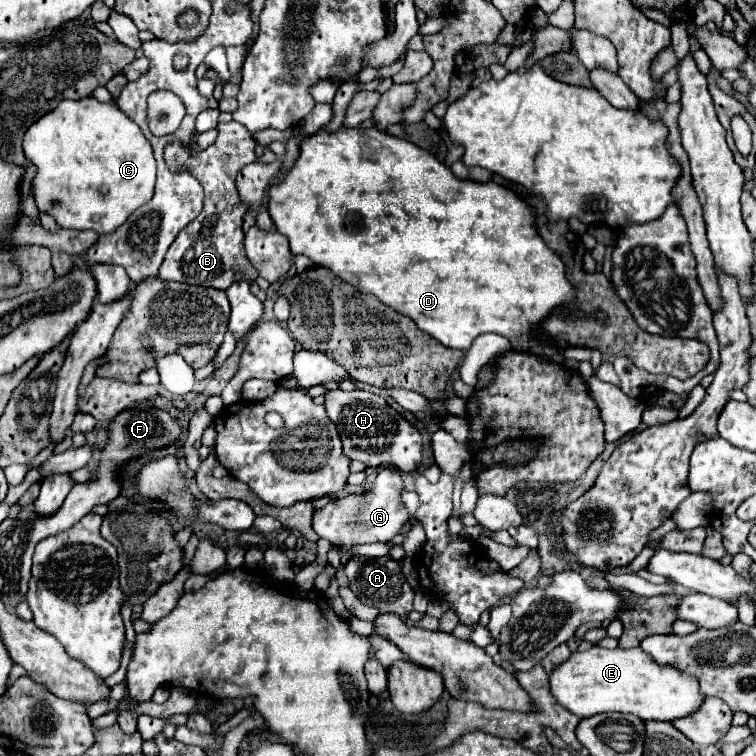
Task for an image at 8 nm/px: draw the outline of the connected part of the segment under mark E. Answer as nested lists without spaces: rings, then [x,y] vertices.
[[[594,646],[586,652],[574,652],[548,674],[548,682],[556,702],[580,718],[602,712],[630,712],[642,720],[676,720],[692,714],[702,702],[694,676],[658,666],[640,648],[608,650]]]

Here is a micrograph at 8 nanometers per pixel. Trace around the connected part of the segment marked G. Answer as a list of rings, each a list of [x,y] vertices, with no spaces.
[[[384,468],[374,486],[364,494],[350,494],[346,498],[338,498],[328,502],[324,508],[314,510],[312,528],[320,538],[330,540],[332,546],[358,546],[358,544],[374,544],[374,542],[390,542],[400,530],[408,524],[410,514],[402,502],[404,482],[400,472],[394,468]]]

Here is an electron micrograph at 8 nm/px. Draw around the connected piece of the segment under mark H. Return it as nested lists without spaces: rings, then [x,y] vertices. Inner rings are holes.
[[[336,388],[326,392],[324,406],[330,420],[336,424],[336,430],[340,432],[344,454],[350,460],[360,460],[370,468],[390,464],[400,472],[410,472],[410,474],[422,472],[422,460],[424,460],[422,434],[412,422],[408,422],[400,412],[396,412],[386,402],[386,398],[372,394],[368,390],[344,392]]]

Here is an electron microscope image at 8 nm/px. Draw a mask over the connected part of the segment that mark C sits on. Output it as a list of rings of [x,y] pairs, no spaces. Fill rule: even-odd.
[[[94,96],[80,100],[60,100],[60,104],[36,120],[24,134],[24,156],[38,168],[32,180],[34,202],[40,212],[50,214],[60,228],[114,232],[124,220],[154,194],[156,160],[144,132],[122,114],[114,102],[98,102]]]

